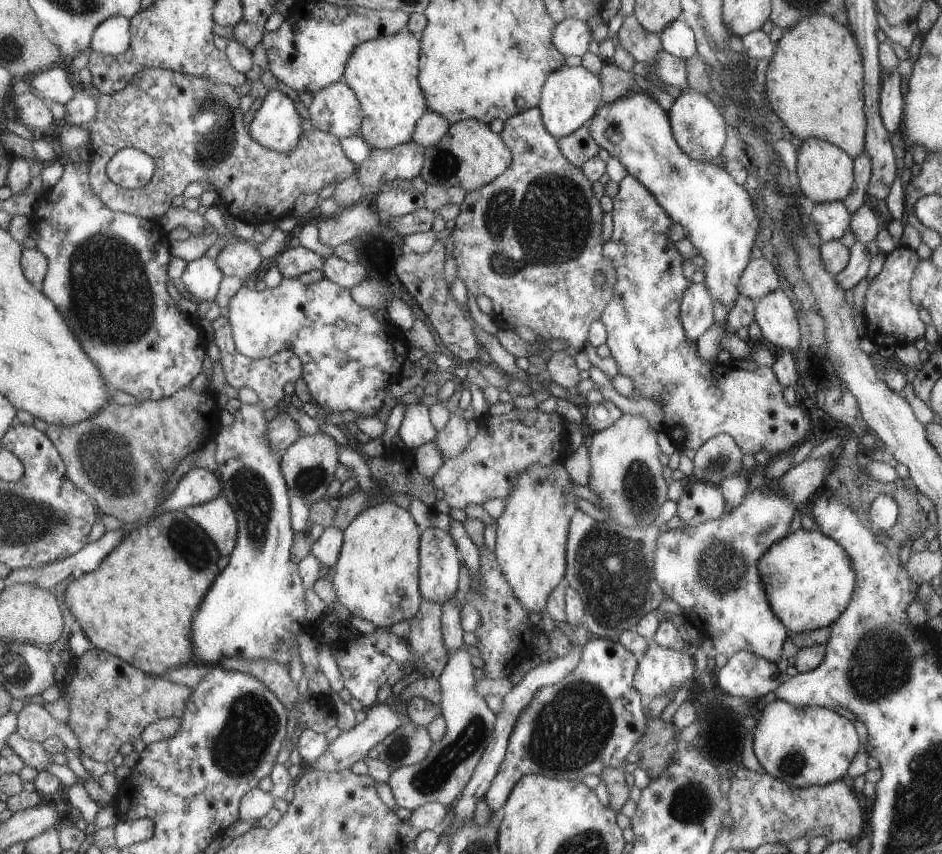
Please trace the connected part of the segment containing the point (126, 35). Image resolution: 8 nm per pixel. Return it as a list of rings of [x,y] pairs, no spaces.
[[[109,17],[96,28],[90,44],[90,52],[97,51],[108,56],[123,54],[131,44],[131,19]]]

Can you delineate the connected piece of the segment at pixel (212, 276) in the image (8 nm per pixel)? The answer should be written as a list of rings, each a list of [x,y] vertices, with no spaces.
[[[201,257],[190,261],[180,279],[191,296],[200,303],[205,300],[213,302],[217,298],[223,276],[215,259]]]

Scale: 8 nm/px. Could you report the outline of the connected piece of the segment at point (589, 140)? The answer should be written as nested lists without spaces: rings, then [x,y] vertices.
[[[587,122],[570,135],[560,138],[559,142],[564,155],[578,168],[589,158],[597,156],[600,149],[589,132]]]

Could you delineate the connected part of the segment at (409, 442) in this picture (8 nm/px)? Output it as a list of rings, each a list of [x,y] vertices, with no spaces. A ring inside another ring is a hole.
[[[408,404],[405,408],[408,412],[405,412],[405,416],[403,416],[403,422],[401,422],[401,428],[399,428],[399,432],[397,432],[399,438],[403,440],[403,443],[409,450],[414,448],[419,448],[421,444],[427,444],[427,442],[431,442],[431,440],[435,441],[438,430],[436,429],[436,425],[433,424],[433,421],[430,417],[430,408],[425,407],[425,405],[417,405],[417,404]]]

